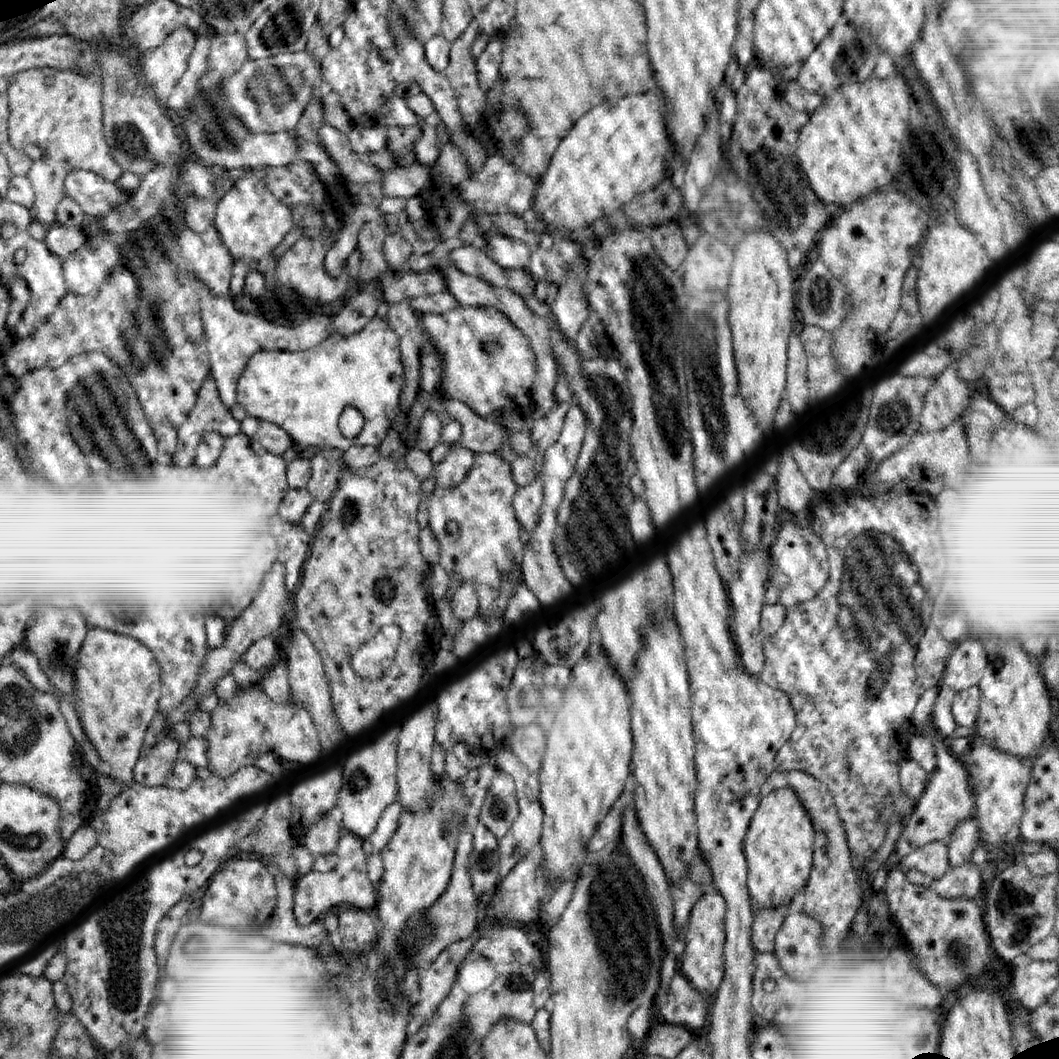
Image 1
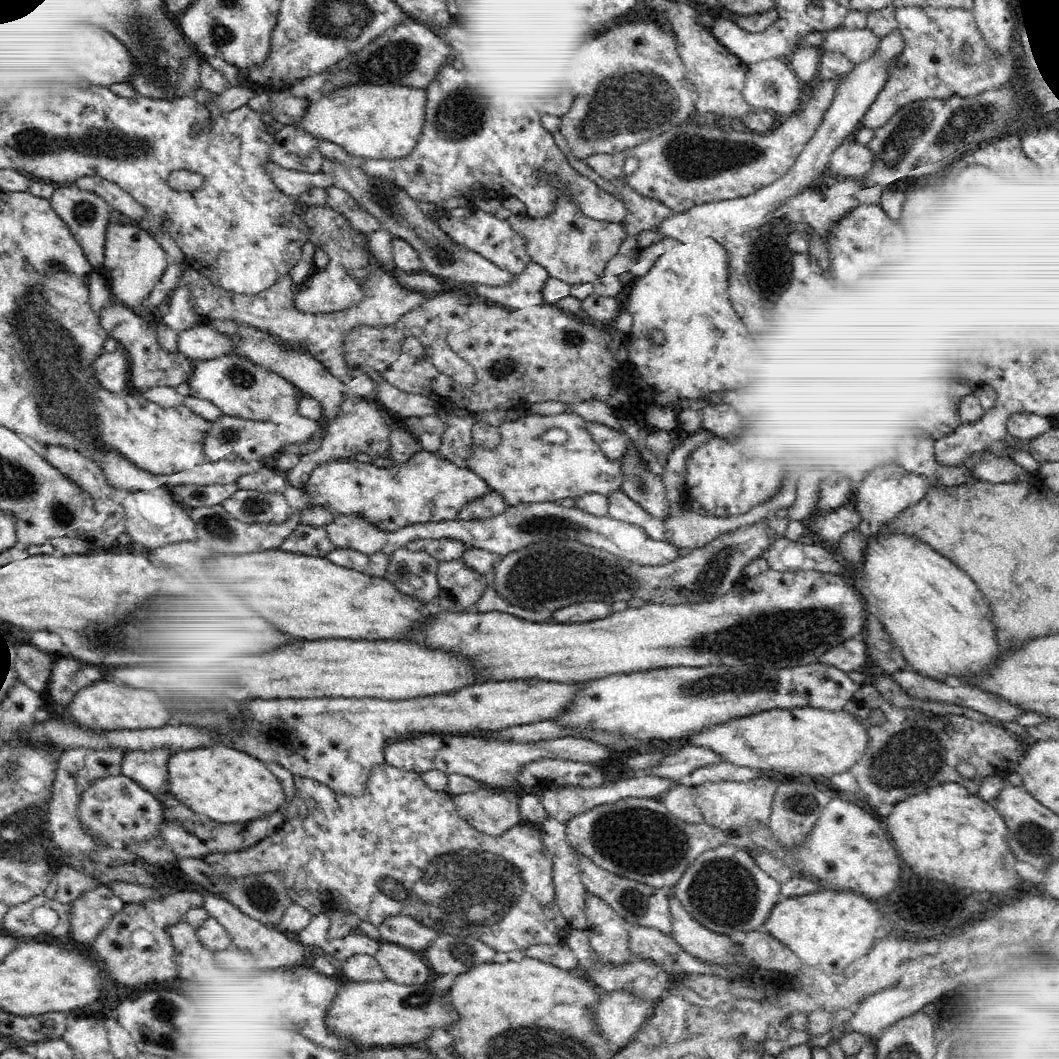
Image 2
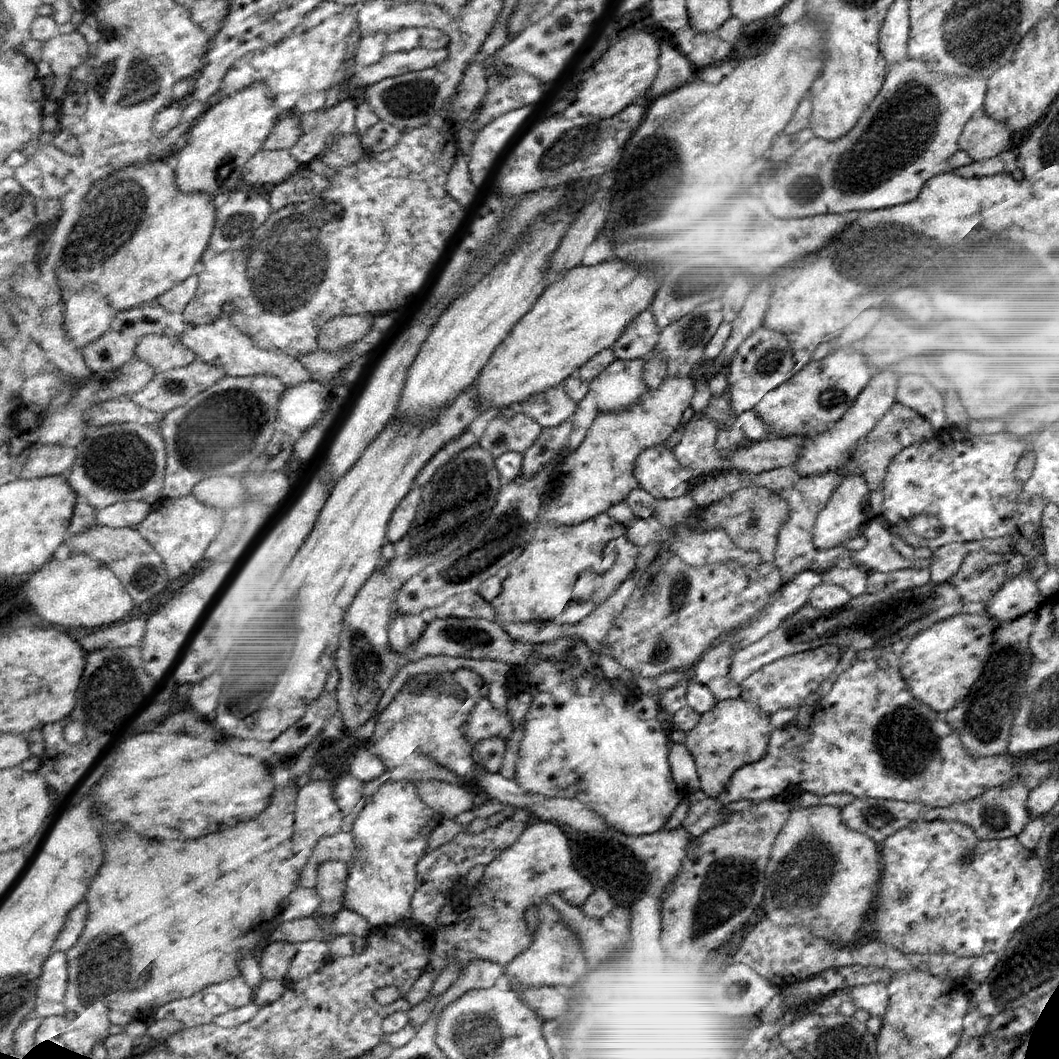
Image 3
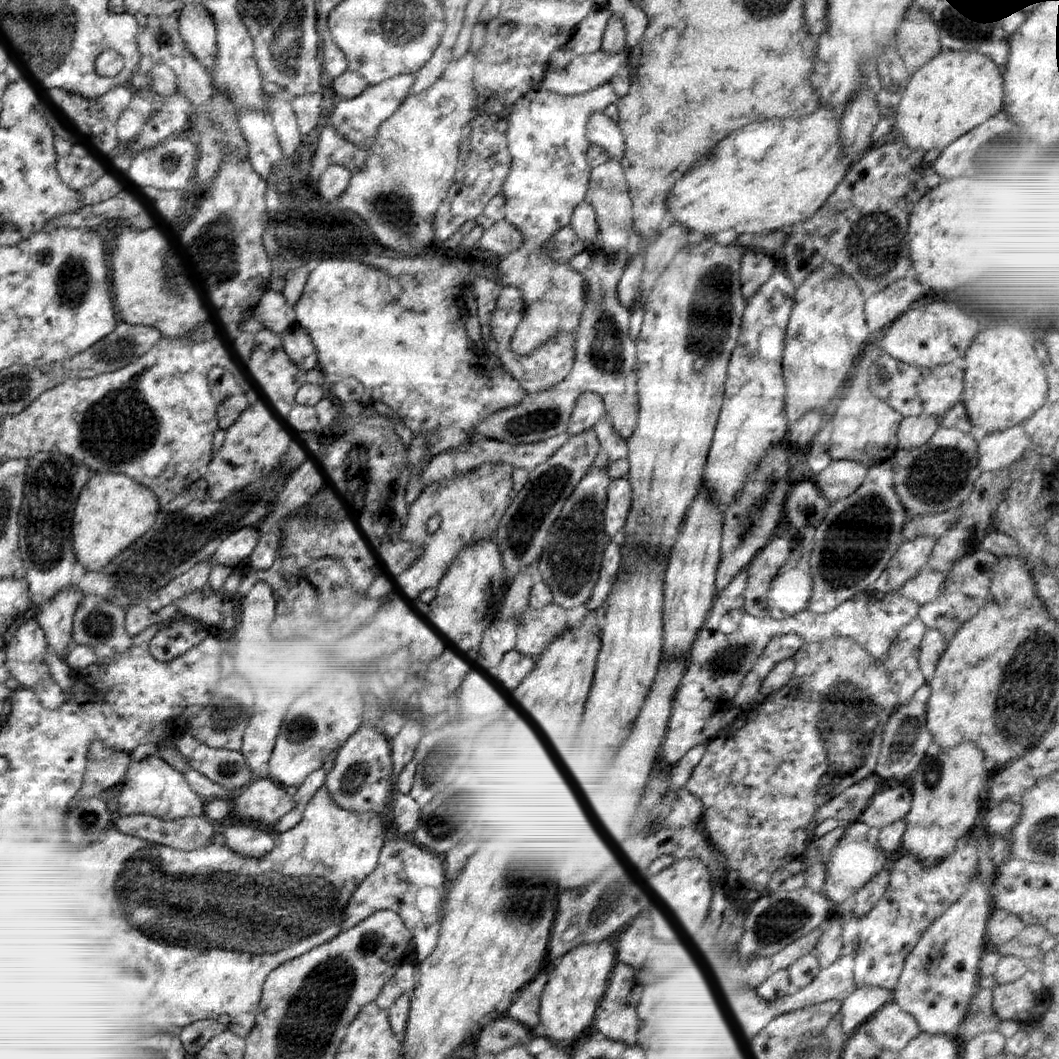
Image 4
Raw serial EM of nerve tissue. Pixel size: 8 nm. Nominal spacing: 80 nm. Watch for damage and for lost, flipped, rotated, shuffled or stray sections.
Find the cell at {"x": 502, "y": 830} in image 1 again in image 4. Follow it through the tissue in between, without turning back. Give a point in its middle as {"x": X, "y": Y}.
{"x": 485, "y": 697}

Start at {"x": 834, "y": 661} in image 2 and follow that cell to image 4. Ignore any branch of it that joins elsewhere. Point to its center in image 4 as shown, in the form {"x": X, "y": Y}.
{"x": 757, "y": 267}

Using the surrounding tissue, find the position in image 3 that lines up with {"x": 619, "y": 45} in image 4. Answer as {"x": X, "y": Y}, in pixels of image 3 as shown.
{"x": 281, "y": 941}

